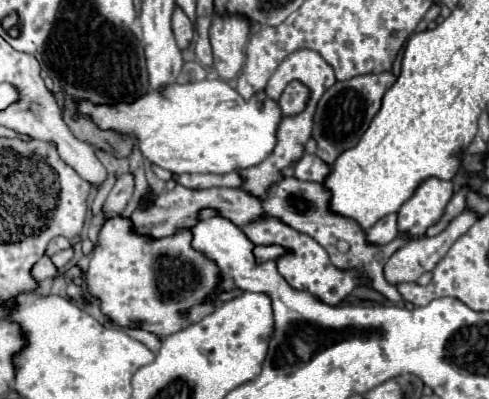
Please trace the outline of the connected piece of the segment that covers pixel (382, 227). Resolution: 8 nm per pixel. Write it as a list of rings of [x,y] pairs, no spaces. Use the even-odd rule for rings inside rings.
[[[396,214],[384,216],[382,220],[378,220],[378,224],[374,224],[374,228],[370,228],[370,232],[366,232],[366,242],[374,244],[374,246],[384,246],[388,242],[392,242],[398,236],[398,224],[396,224]]]

